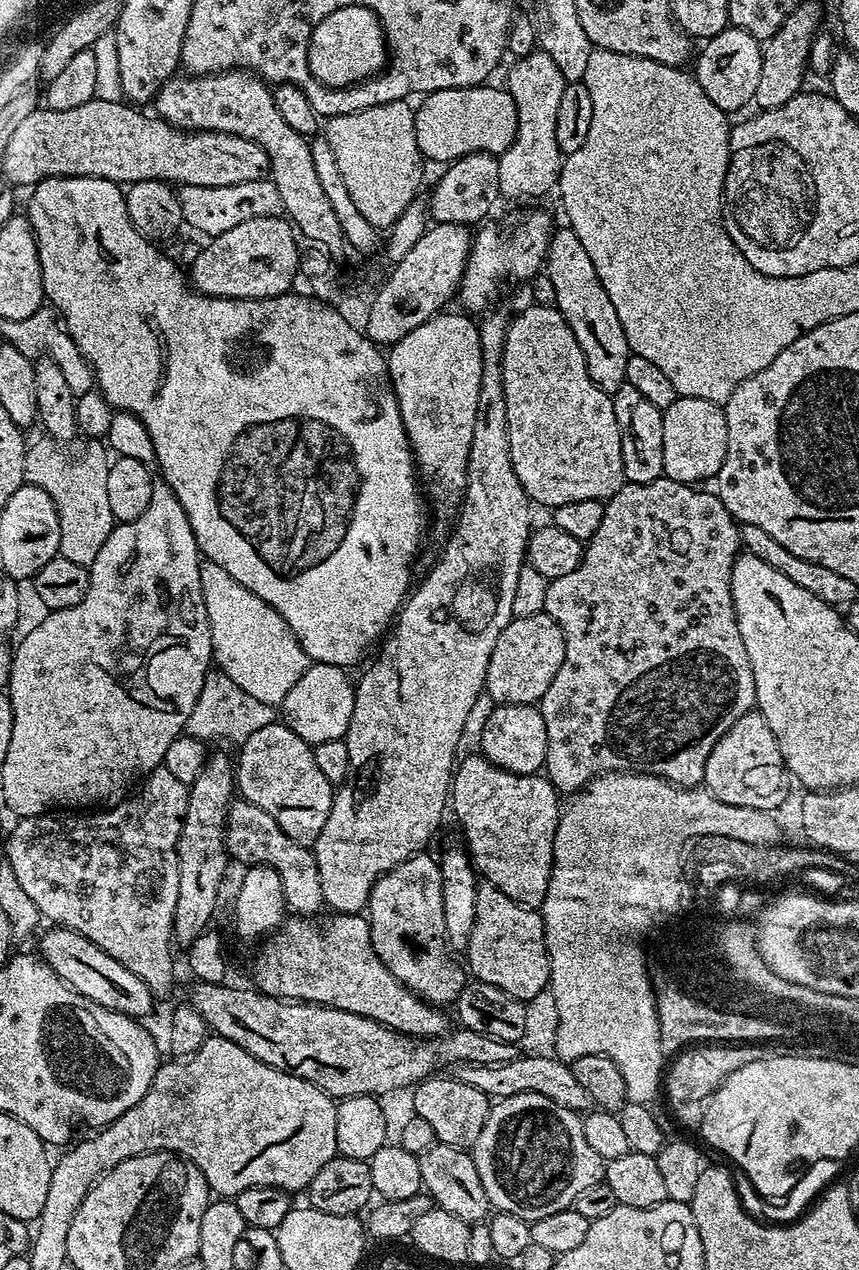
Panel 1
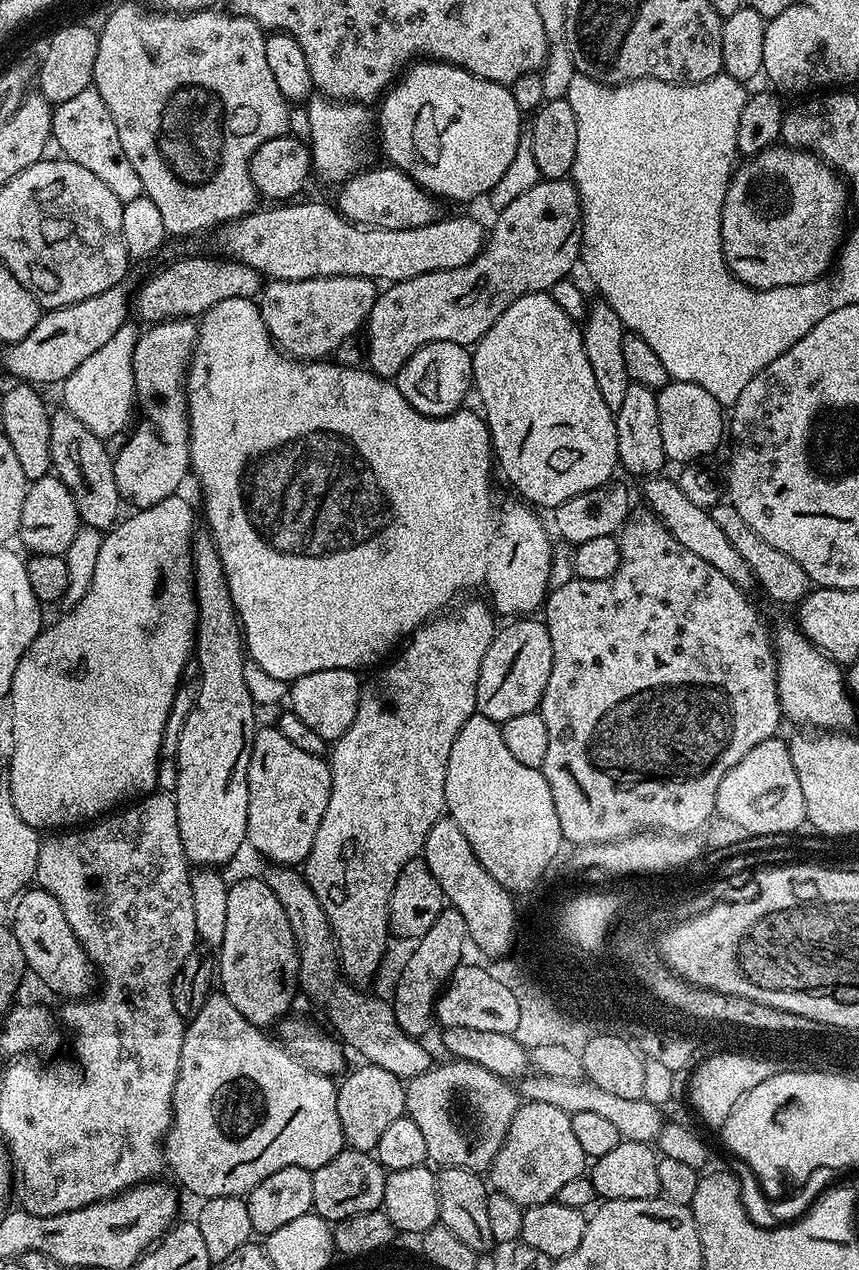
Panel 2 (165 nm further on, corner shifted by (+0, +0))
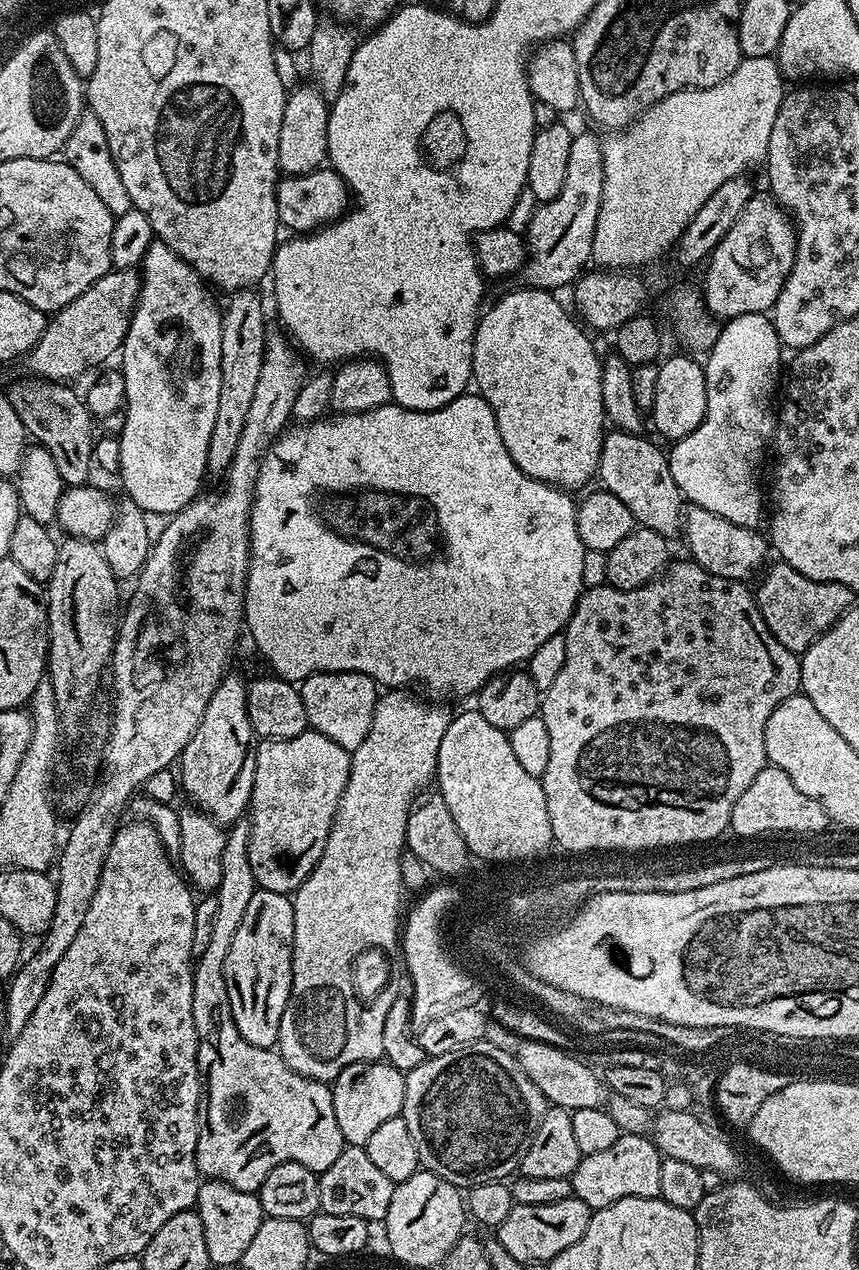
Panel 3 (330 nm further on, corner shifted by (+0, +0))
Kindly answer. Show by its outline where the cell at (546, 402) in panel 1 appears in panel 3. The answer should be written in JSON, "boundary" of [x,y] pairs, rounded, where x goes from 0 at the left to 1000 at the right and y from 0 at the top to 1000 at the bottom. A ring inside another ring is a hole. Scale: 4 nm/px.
{"boundary":[[[604,225],[591,230],[573,243],[560,248],[549,270],[552,306],[575,323],[580,342],[603,370],[617,376],[667,386],[695,374],[705,343],[705,328],[701,320],[700,278],[694,278],[686,262],[660,246],[641,229]]]}

